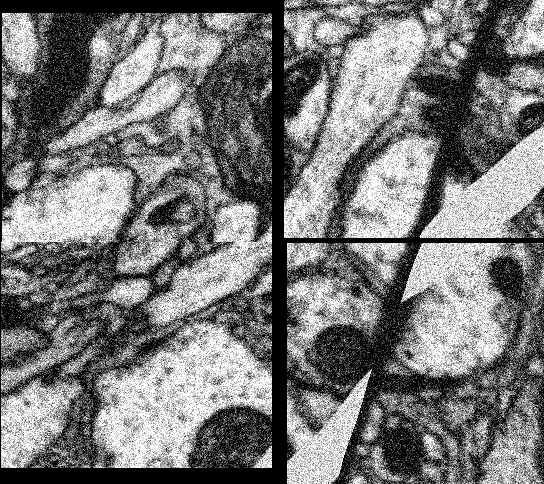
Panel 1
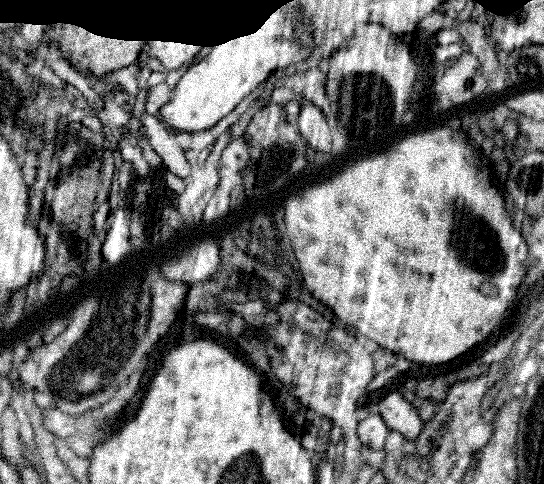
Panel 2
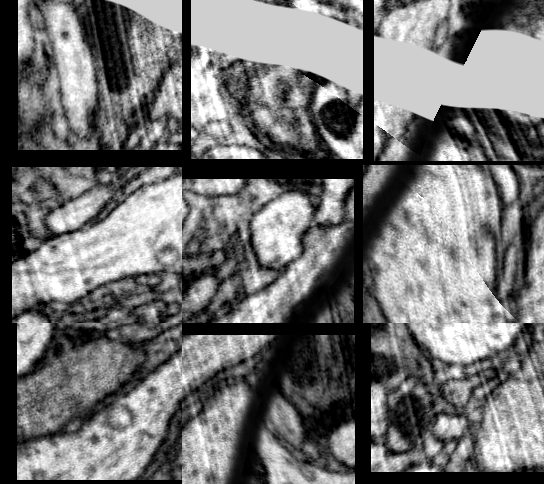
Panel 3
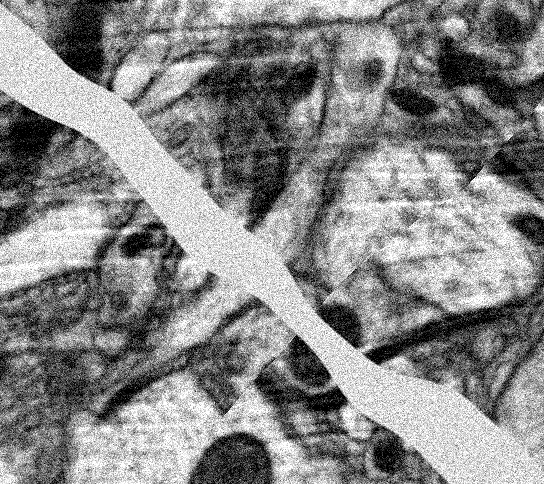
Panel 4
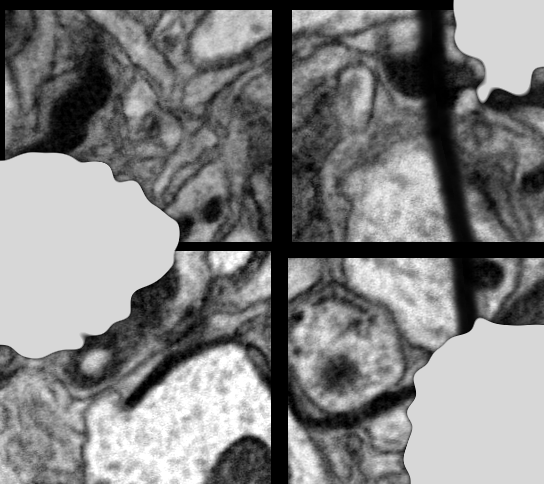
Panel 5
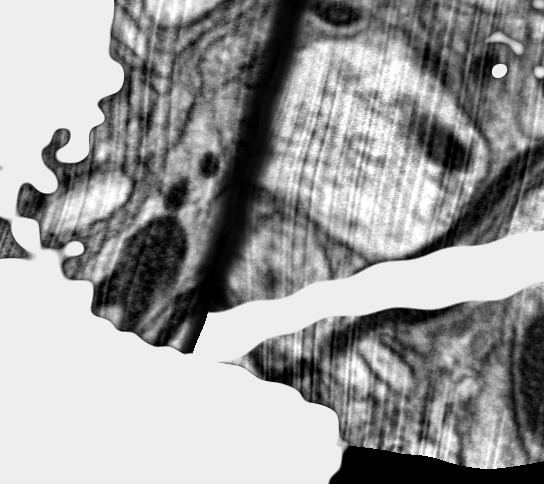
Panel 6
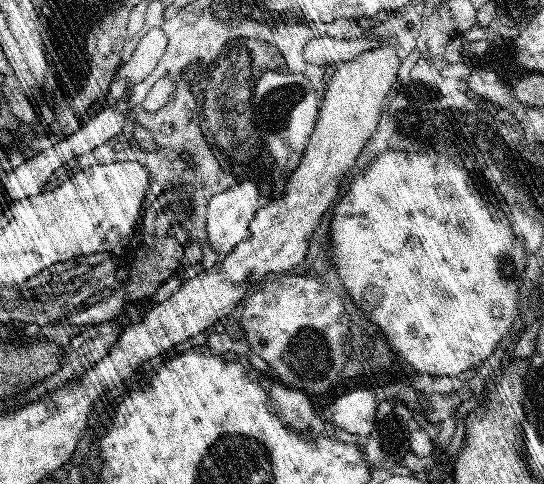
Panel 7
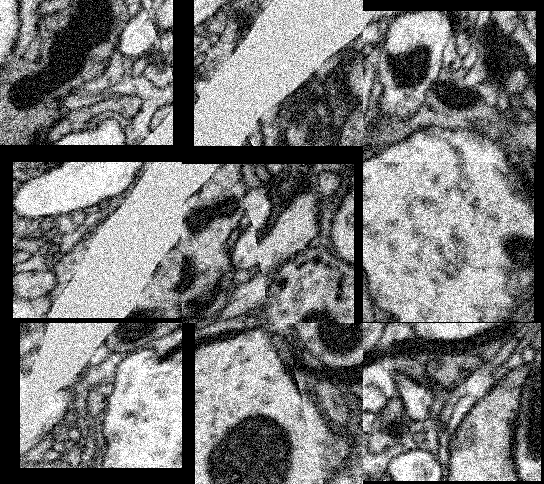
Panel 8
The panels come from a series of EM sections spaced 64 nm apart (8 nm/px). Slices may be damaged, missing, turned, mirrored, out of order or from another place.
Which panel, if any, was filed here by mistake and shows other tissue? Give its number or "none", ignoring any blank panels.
none

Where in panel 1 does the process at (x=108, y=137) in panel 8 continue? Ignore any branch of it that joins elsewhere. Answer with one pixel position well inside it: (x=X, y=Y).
(x=81, y=212)

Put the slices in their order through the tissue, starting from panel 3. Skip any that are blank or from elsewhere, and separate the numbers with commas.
3, 7, 1, 4, 8, 5, 6, 2

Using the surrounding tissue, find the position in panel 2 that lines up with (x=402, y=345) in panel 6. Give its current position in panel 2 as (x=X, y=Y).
(x=420, y=401)

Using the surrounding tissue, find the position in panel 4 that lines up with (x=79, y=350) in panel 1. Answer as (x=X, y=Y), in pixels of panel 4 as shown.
(x=61, y=396)

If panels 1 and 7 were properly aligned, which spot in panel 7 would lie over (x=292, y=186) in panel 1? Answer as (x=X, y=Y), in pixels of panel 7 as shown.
(x=276, y=194)

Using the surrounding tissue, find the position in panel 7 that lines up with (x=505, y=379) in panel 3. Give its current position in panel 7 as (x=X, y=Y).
(x=486, y=400)

